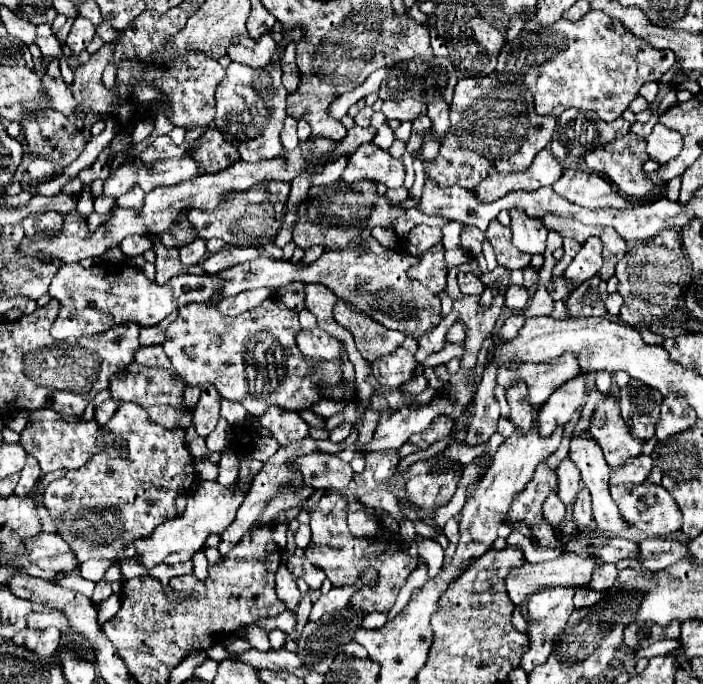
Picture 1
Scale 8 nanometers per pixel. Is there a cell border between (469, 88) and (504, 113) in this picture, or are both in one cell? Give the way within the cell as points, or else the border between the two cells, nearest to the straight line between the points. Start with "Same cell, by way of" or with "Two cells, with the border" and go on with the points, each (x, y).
Same cell, by way of (469, 89), (475, 93)

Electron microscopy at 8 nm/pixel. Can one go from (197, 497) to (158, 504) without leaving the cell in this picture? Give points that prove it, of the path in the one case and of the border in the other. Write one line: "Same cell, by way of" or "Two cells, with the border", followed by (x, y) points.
Two cells, with the border (186, 494), (189, 492), (189, 489), (193, 488), (193, 485), (197, 482), (197, 479)

